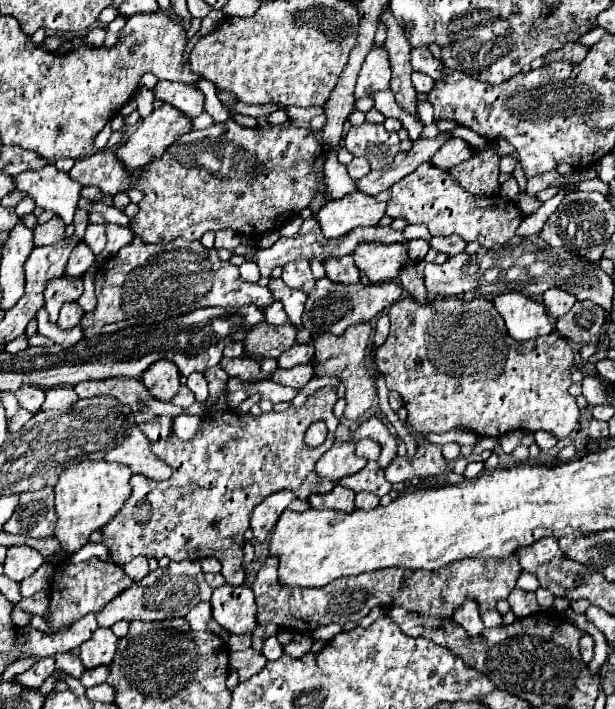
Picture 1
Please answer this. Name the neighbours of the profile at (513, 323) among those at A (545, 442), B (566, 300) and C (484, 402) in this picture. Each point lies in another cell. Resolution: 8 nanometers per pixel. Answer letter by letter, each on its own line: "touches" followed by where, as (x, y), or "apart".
A: apart
B: touches (545, 308)
C: touches (507, 331)

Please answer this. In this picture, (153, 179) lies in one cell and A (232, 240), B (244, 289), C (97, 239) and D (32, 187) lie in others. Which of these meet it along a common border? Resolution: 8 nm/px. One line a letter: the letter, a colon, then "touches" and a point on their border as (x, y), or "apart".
A: touches (230, 228)
B: touches (166, 242)
C: apart
D: touches (74, 180)

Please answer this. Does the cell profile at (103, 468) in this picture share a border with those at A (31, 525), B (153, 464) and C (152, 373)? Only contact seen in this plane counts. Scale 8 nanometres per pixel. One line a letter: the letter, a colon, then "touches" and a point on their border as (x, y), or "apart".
A: touches (54, 511)
B: touches (120, 463)
C: apart

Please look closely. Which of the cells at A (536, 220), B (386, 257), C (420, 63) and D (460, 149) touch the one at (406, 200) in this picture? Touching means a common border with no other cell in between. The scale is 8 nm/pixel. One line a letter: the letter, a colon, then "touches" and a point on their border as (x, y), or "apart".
A: touches (519, 225)
B: apart
C: apart
D: touches (438, 167)

